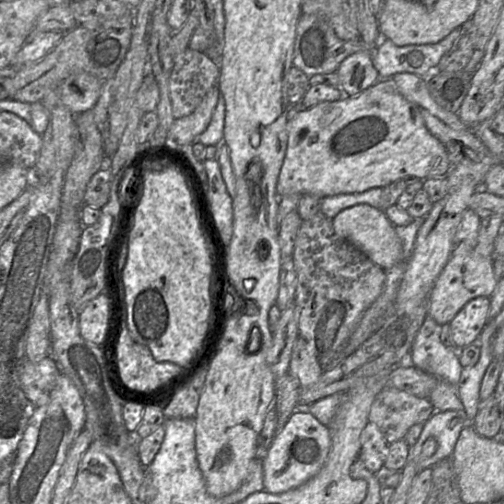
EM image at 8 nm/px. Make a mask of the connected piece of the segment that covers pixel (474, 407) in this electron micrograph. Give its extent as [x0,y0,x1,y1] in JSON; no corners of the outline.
[456,346,491,422]

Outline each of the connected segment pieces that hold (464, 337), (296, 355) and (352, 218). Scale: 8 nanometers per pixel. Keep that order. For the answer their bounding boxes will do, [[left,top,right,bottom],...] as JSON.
[[449,296,490,348],[288,337,323,389],[332,204,403,270]]

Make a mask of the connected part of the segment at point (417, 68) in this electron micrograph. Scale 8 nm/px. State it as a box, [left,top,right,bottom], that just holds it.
[371,27,461,78]

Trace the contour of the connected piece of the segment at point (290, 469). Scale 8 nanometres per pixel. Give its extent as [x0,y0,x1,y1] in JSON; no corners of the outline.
[263,410,331,494]

